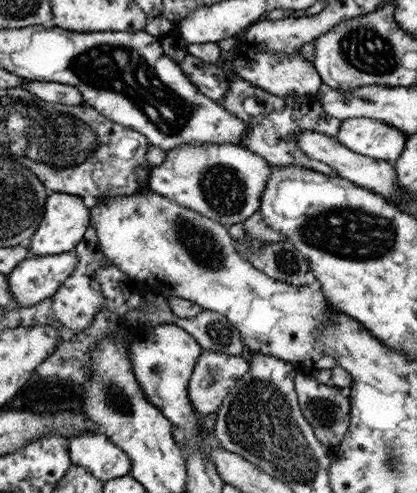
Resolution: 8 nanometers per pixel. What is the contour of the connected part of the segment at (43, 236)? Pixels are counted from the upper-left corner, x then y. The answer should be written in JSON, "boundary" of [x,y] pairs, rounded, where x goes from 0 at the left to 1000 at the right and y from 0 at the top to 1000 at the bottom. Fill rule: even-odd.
{"boundary":[[[125,389],[110,398],[101,444],[65,497],[70,519],[134,517],[182,501],[216,452],[213,424],[182,396]]]}

